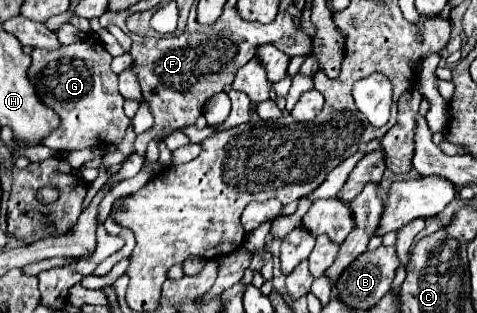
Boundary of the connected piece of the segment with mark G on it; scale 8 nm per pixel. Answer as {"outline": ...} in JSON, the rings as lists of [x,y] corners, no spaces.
{"outline":[[[90,36],[68,46],[60,46],[56,50],[36,48],[32,52],[28,78],[34,84],[34,92],[48,108],[52,108],[60,116],[60,126],[42,140],[44,146],[56,152],[70,152],[70,150],[82,150],[82,148],[102,146],[102,144],[118,144],[124,138],[130,120],[122,110],[124,98],[118,94],[118,76],[112,72],[110,64],[112,64],[112,56],[106,52],[104,44]]]}

